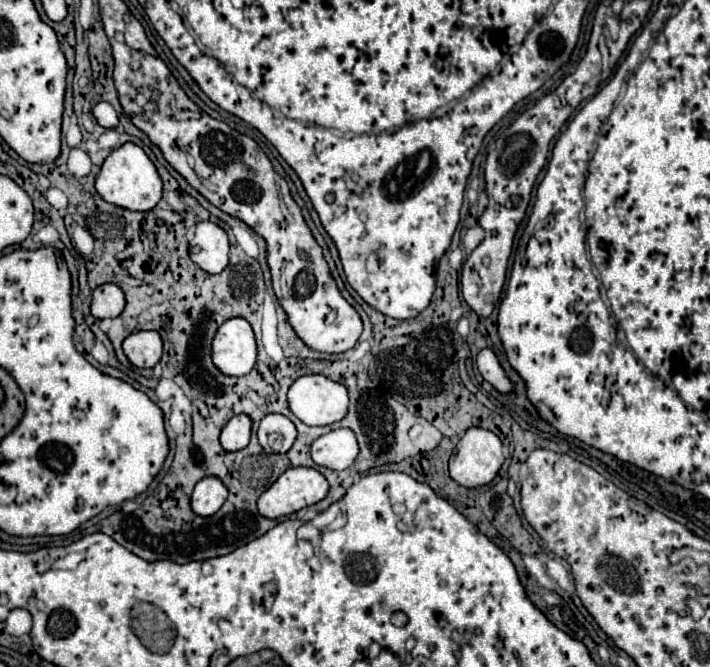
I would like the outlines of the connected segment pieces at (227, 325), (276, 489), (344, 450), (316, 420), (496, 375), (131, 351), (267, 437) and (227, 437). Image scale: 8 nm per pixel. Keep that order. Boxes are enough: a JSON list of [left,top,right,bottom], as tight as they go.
[[211,318,257,376],[257,468,329,518],[311,428,359,470],[289,374,349,426],[477,348,513,394],[123,332,163,368],[257,414,297,452],[221,414,251,452]]

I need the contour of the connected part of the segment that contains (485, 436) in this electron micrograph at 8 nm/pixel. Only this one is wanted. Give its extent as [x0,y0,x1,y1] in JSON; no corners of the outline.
[449,428,501,488]

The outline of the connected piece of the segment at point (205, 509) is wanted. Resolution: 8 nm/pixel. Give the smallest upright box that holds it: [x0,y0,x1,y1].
[191,476,227,516]

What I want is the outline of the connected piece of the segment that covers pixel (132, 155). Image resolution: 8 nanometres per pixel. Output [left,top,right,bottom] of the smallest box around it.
[95,142,161,212]

